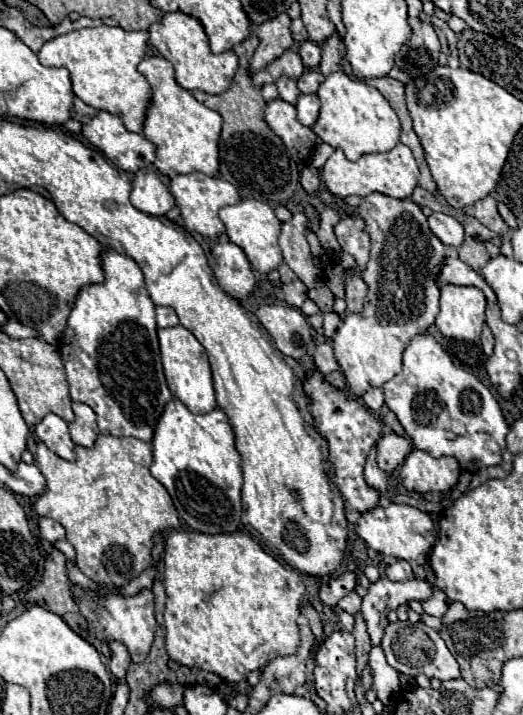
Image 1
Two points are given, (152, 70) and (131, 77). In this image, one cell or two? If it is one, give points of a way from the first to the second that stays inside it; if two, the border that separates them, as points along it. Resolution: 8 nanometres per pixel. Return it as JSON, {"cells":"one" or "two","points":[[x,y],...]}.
{"cells":"two","points":[[141,134],[146,109],[150,102],[151,89],[148,80],[138,71],[138,65],[149,54]]}

